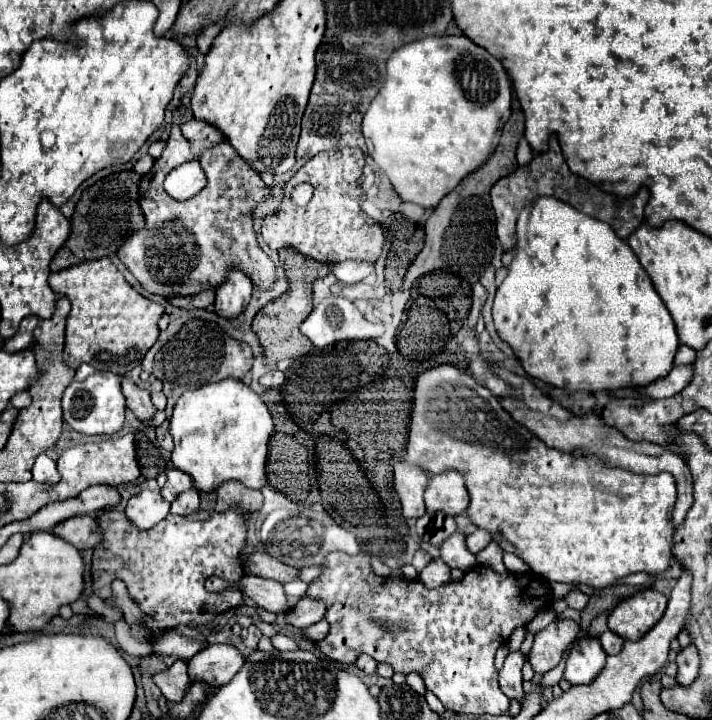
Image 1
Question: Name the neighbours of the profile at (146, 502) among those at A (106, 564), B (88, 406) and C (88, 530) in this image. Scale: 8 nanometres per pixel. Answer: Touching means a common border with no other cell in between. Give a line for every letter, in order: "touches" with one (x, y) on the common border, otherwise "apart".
A: touches (138, 527)
B: apart
C: apart

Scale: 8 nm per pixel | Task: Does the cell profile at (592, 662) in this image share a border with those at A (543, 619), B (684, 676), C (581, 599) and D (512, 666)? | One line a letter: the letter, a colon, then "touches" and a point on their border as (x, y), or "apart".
A: apart
B: apart
C: apart
D: apart

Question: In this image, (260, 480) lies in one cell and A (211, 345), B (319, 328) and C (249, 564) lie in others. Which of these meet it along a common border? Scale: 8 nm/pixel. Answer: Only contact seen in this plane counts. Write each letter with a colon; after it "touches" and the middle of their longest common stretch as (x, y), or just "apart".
A: touches (193, 389)
B: apart
C: apart

